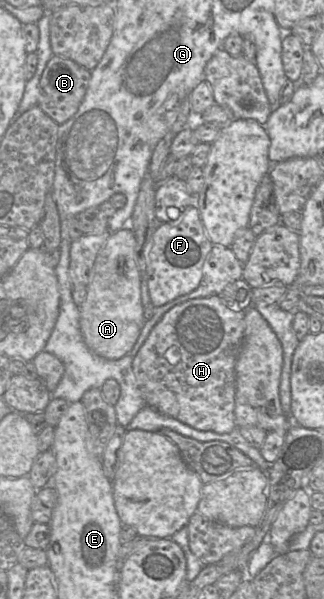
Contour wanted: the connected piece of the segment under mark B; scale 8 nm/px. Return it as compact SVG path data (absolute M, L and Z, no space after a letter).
M53 54L40 78L37 106L58 125L66 122L77 112L90 78L91 71Z

